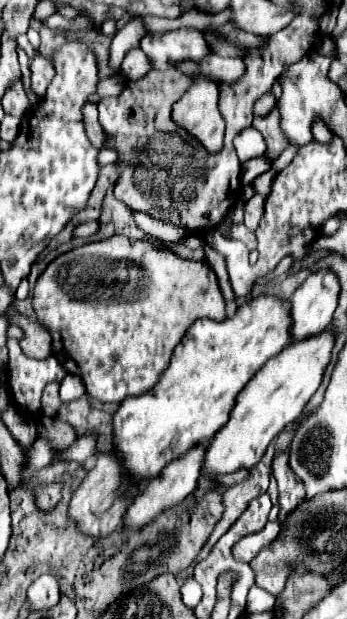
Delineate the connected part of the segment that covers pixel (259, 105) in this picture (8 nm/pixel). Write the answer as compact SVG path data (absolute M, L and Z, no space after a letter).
M266 93L266 95L262 95L262 97L256 101L256 105L254 105L254 115L264 117L264 115L268 115L268 113L274 109L274 105L276 105L274 95L272 95L272 93Z

